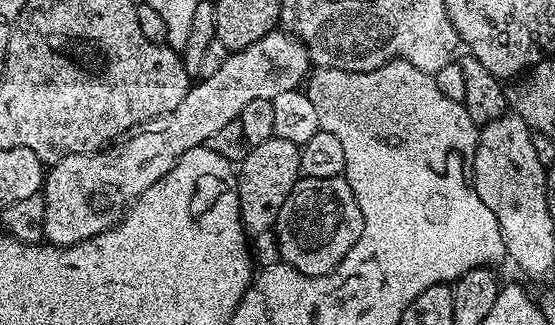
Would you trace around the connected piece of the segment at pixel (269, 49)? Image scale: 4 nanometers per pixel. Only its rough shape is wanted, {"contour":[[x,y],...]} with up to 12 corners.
{"contour":[[277,29],[188,88],[124,159],[71,155],[44,176],[44,239],[108,231],[250,101],[297,90],[308,50]]}

